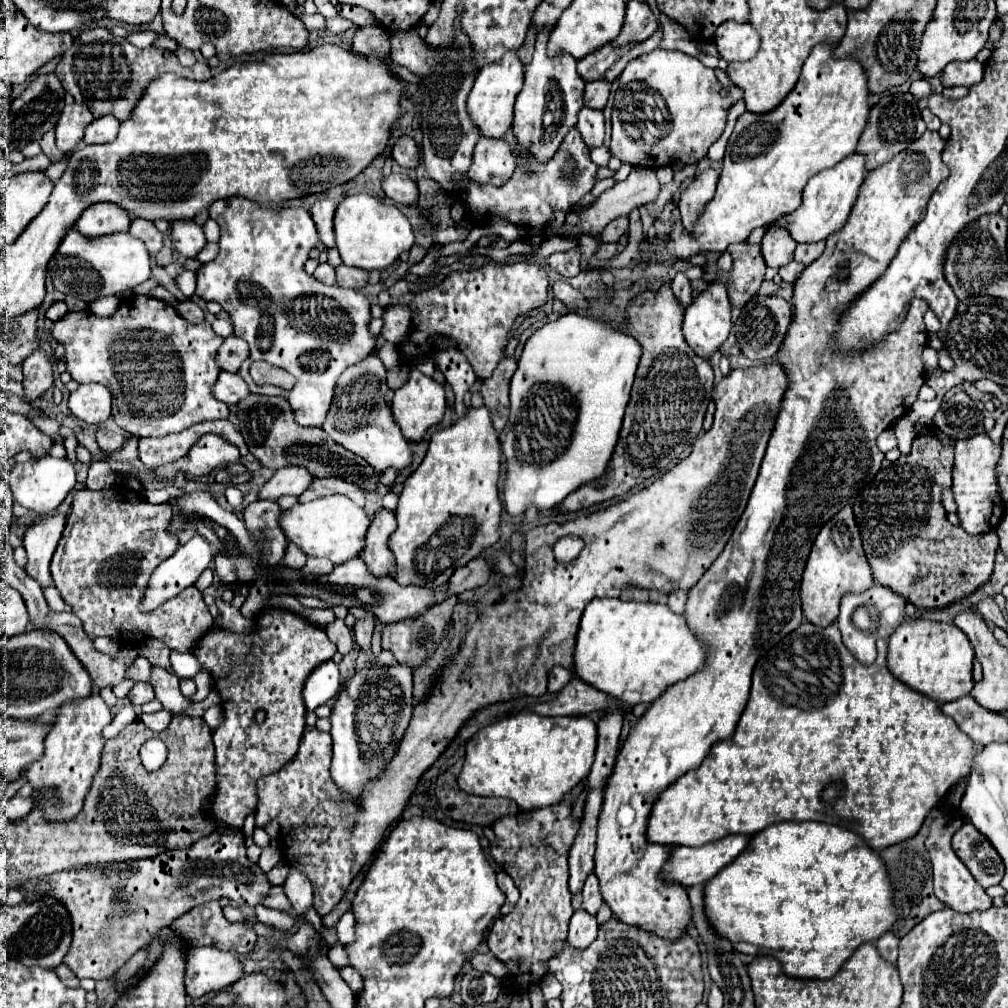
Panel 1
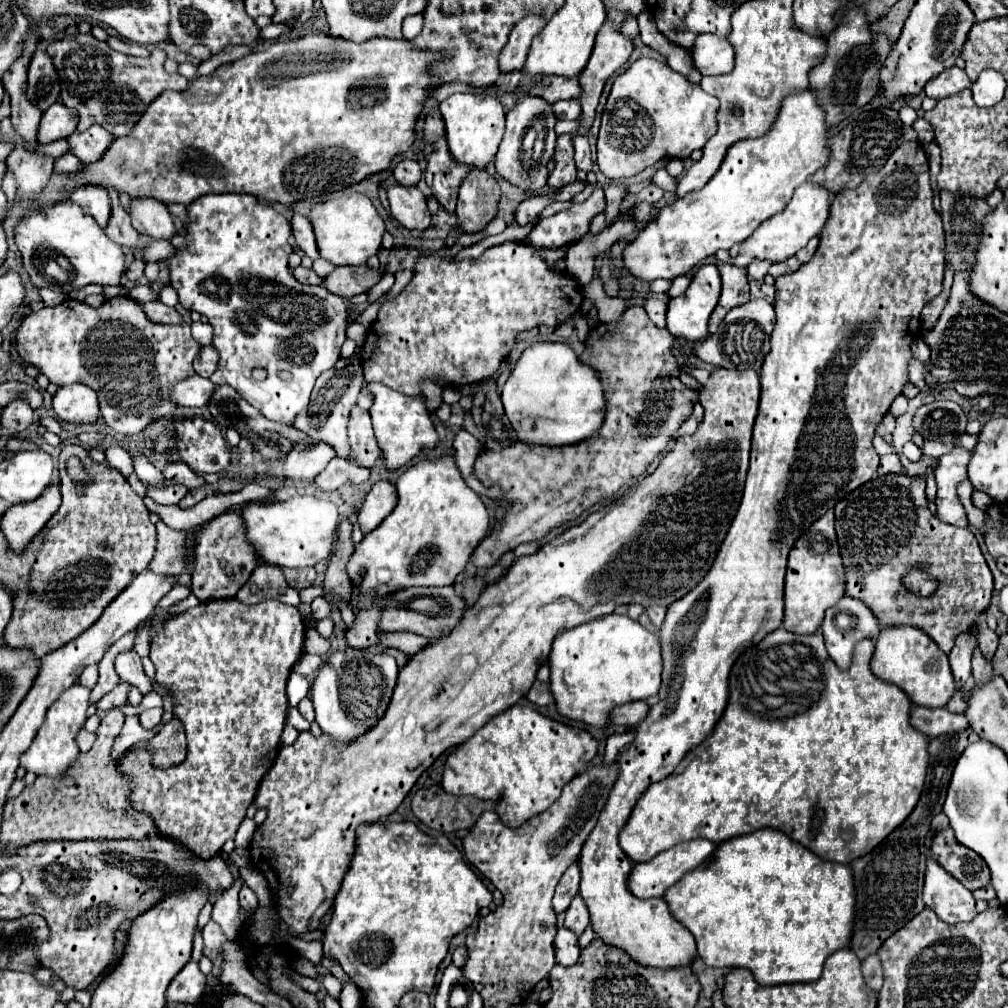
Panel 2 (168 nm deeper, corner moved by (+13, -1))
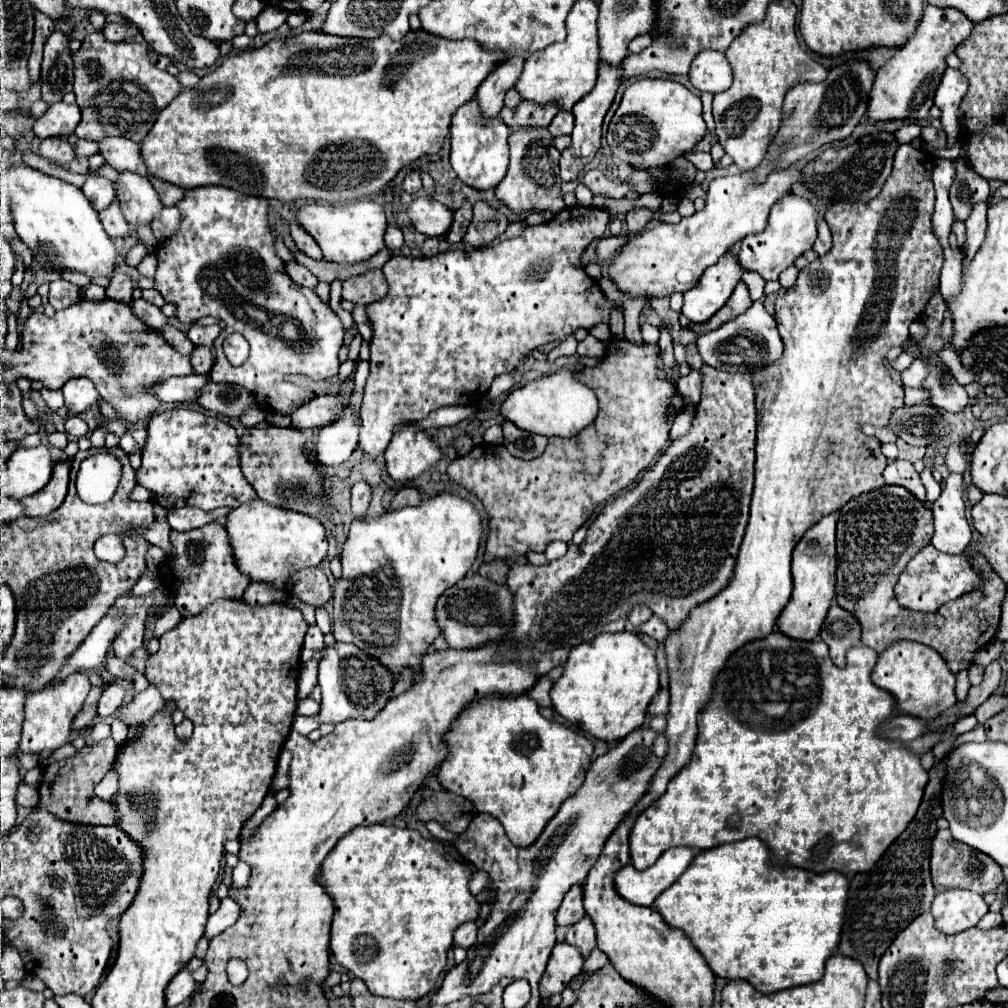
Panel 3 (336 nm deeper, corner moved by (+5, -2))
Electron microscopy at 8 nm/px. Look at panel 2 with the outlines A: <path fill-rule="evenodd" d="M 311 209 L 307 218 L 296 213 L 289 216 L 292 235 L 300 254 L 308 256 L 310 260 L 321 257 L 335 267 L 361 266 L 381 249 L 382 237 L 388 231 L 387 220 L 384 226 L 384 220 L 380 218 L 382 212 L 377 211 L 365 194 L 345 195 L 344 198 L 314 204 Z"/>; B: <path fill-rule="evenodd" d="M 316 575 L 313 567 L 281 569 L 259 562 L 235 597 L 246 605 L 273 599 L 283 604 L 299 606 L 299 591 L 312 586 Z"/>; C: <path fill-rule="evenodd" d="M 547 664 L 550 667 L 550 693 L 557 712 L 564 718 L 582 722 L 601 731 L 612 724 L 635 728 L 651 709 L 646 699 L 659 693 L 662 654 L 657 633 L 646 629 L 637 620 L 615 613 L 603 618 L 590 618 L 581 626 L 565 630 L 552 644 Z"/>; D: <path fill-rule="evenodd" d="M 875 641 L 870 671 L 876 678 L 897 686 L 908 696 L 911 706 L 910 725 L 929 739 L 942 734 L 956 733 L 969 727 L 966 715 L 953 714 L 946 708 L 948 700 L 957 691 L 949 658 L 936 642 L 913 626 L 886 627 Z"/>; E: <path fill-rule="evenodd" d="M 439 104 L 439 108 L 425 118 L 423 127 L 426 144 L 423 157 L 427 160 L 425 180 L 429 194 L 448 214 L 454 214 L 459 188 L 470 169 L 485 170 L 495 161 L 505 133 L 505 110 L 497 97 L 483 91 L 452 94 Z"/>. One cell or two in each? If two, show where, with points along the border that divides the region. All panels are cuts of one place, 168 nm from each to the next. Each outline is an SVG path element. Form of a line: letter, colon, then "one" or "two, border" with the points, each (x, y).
A: two, border (307, 216), (314, 236), (320, 256)
B: two, border (282, 569), (285, 581), (298, 591)
C: two, border (645, 701), (634, 700), (618, 705), (610, 715), (610, 720), (613, 723)
D: two, border (913, 705), (929, 707), (945, 707)
E: two, border (438, 108), (443, 120), (444, 137), (448, 152), (469, 169)

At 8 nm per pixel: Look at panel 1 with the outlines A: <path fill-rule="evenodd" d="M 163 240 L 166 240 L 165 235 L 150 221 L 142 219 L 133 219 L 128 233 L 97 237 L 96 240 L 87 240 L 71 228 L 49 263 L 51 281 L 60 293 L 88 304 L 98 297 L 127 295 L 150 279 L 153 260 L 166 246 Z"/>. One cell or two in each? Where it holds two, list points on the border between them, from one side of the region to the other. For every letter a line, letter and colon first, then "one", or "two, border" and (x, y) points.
A: two, border (128, 234), (138, 238), (144, 244), (152, 260)

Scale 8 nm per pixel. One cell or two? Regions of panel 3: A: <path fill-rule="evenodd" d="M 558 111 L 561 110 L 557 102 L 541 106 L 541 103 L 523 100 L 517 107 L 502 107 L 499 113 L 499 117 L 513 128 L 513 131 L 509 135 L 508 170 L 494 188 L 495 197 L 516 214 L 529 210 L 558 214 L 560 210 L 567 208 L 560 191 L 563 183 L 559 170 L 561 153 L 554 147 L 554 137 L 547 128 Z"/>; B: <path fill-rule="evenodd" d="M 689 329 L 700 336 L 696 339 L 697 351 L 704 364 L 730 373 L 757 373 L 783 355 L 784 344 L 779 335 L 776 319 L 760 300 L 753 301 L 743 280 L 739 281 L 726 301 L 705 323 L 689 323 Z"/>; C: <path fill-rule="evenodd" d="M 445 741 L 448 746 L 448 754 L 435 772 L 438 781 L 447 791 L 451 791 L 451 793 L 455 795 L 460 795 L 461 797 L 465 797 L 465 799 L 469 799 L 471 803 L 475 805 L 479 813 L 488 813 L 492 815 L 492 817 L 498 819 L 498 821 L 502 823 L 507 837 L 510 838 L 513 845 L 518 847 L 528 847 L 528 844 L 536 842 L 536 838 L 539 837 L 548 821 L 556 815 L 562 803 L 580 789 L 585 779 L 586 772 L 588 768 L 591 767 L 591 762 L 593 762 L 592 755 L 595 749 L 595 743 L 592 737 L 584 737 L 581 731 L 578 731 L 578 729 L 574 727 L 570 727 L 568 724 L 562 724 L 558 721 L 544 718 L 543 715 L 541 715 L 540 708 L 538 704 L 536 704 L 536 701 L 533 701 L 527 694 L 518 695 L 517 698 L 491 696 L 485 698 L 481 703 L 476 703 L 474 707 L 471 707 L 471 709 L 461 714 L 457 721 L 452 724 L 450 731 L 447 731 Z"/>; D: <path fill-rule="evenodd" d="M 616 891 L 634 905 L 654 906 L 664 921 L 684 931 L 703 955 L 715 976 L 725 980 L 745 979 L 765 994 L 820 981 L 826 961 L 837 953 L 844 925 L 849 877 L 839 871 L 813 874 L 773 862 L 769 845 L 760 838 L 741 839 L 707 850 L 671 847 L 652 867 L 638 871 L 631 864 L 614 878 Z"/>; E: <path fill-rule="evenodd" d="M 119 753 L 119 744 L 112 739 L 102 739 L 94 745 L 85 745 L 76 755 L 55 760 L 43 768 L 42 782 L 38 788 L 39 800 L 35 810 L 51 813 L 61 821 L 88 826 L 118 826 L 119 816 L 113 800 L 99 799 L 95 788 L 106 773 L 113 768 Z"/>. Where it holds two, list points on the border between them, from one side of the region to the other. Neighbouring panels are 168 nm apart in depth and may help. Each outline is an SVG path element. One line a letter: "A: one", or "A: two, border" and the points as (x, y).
A: two, border (546, 127), (529, 125), (517, 126), (513, 129)
B: two, border (753, 301), (743, 312), (718, 328), (699, 334)
C: one
D: two, border (698, 851), (690, 864), (655, 899), (653, 905)
E: one

